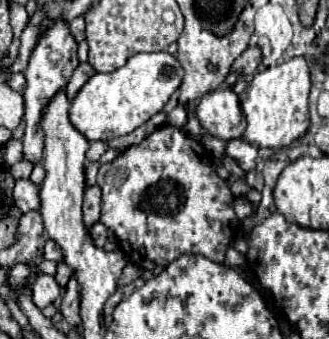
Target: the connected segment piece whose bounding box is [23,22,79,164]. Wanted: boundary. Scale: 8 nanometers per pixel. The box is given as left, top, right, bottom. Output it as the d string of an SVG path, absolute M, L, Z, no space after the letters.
M55 22L45 34L43 38L37 42L35 50L31 52L29 64L25 68L25 90L23 90L23 98L25 98L25 136L23 136L23 158L29 162L39 162L41 154L43 154L43 132L39 130L39 122L41 122L41 114L45 104L67 86L73 70L77 68L79 60L77 60L77 42L73 40L67 22Z

